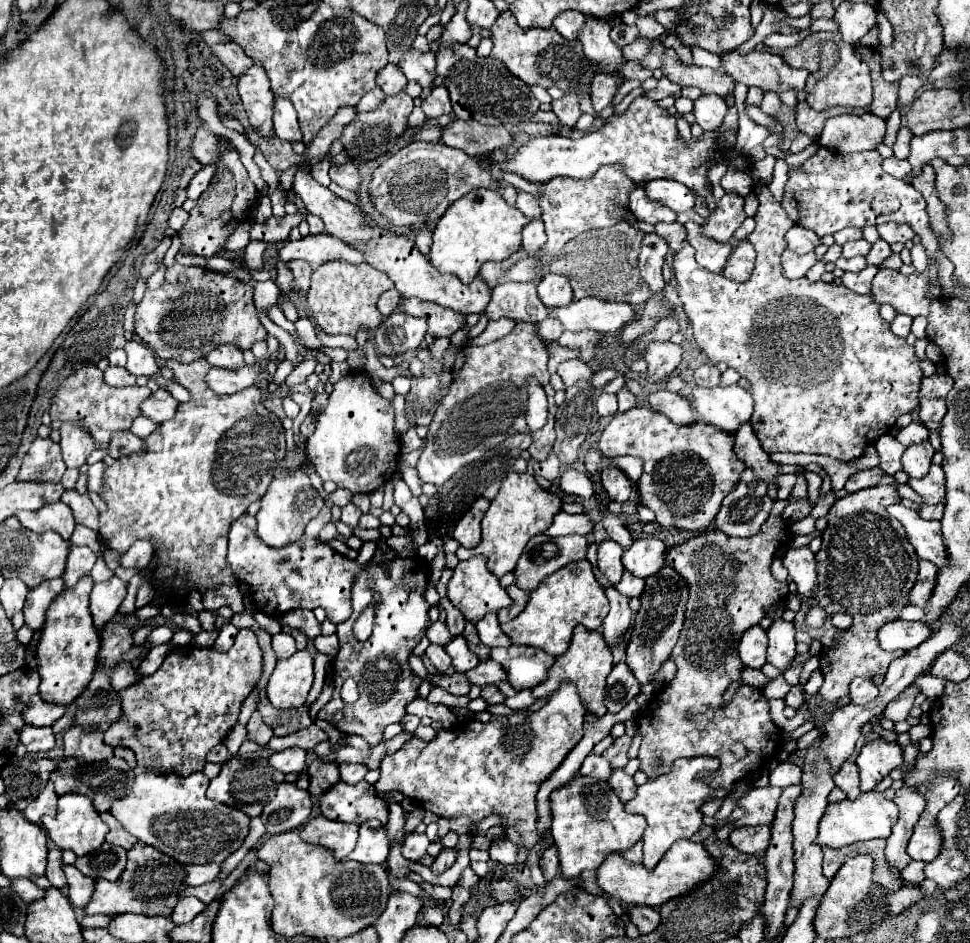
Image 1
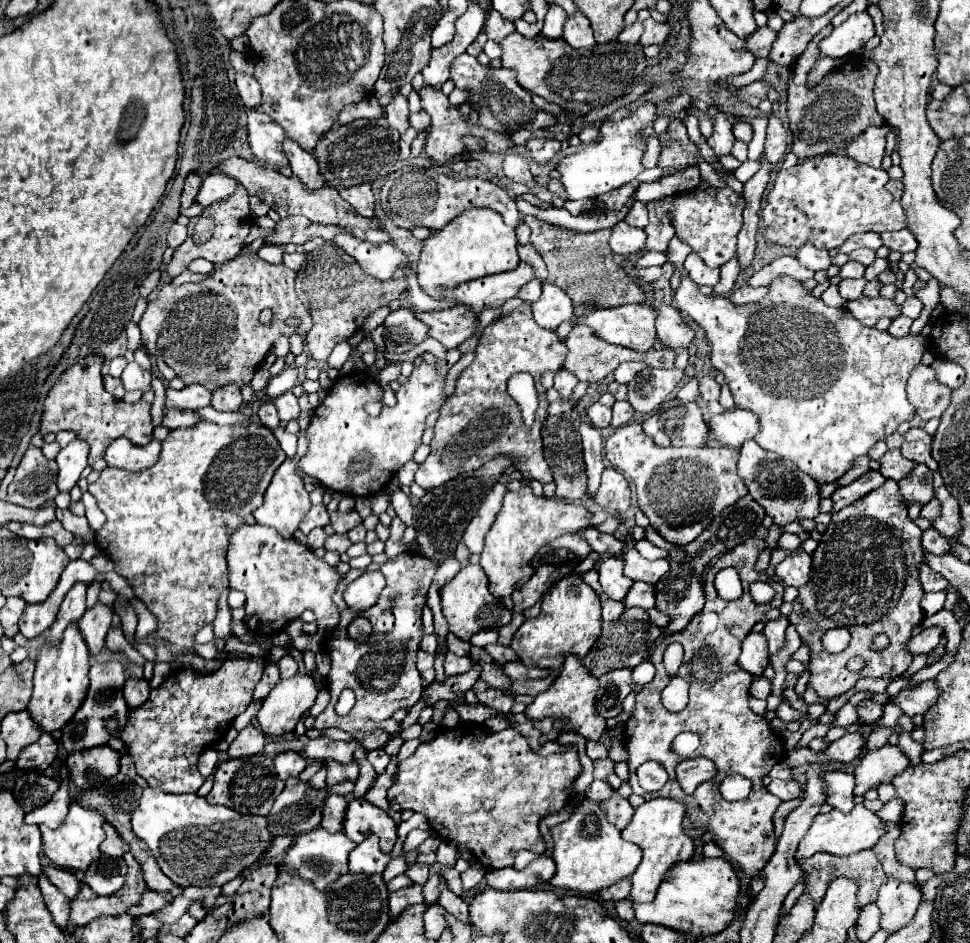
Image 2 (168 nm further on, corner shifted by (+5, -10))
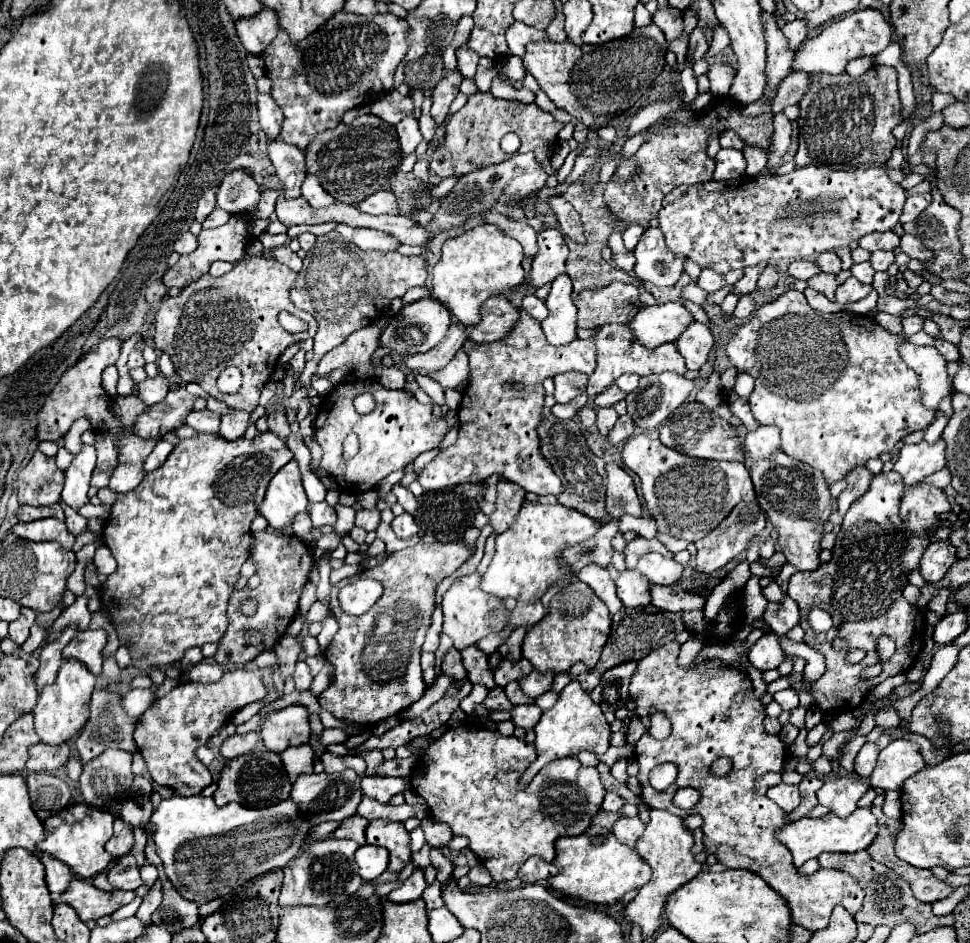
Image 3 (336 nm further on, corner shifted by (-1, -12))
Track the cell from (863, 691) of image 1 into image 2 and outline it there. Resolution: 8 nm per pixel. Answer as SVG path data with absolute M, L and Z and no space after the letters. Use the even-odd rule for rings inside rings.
M864 700L858 706L858 718L862 722L866 722L866 724L878 722L882 718L882 714L884 714L884 706L878 704L878 702L874 702L874 700Z

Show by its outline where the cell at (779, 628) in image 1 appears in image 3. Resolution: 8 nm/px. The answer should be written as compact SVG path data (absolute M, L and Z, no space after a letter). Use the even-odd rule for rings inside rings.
M788 596L780 604L770 602L768 608L766 608L766 612L764 612L764 620L766 620L766 624L770 626L770 630L776 636L786 636L786 632L792 630L798 624L798 620L800 620L798 606Z

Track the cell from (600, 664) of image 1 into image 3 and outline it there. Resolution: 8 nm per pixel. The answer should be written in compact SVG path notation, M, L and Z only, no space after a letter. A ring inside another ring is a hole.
M576 678L560 692L558 702L550 710L542 712L542 718L534 726L534 732L536 732L534 744L536 744L538 758L522 774L522 778L520 778L522 786L526 786L542 770L542 766L546 766L552 760L574 756L578 750L590 750L590 752L600 756L610 746L610 742L608 742L610 740L610 724L606 722L598 704L592 702L590 694L586 690L582 690L582 686L578 684Z

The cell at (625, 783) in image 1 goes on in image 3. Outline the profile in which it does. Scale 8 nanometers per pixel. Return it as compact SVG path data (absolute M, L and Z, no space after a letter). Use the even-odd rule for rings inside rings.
M620 816L620 820L614 824L612 832L620 842L624 842L630 848L634 848L636 840L644 832L644 824L642 824L642 820L638 816L632 816L632 818L630 816Z

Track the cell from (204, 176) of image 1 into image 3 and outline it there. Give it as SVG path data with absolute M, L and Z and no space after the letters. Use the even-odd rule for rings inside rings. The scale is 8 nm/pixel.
M236 170L228 174L218 186L216 206L230 214L252 212L258 204L258 198L260 198L260 188L254 182L252 174L246 170Z

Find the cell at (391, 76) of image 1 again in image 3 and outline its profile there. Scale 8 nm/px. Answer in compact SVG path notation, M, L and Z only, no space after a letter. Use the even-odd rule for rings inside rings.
M408 114L406 118L402 118L396 124L396 132L398 132L398 138L400 138L402 154L414 152L416 146L420 144L420 140L422 140L422 134L418 130L418 120L414 118L414 114Z

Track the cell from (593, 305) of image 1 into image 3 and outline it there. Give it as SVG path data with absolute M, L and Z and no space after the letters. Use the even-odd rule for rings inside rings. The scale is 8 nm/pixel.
M668 302L640 308L626 326L632 330L634 338L640 340L640 344L654 348L674 342L690 322L694 322L694 318L680 302Z

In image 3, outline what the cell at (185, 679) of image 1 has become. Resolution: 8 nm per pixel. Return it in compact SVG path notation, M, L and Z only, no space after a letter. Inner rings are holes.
M248 668L228 670L222 680L214 684L200 682L180 682L166 694L158 698L136 722L134 742L144 756L152 780L160 786L168 786L178 796L200 794L212 776L208 768L198 760L196 750L204 746L212 734L230 722L232 716L252 702L260 702L266 696L266 688L258 672Z

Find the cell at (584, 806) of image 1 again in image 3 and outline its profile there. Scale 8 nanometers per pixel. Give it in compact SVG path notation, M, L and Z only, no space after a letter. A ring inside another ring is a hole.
M592 824L580 836L558 838L554 864L558 866L560 874L548 880L548 886L552 890L580 898L590 904L604 904L604 906L614 904L630 890L642 888L652 874L650 866L642 860L642 856L636 854L634 848L628 848L626 844L618 842L612 830L596 824Z

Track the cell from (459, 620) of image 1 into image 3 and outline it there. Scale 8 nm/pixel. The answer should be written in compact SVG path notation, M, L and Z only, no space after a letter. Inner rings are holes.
M470 646L466 650L462 650L462 664L468 672L468 680L472 684L484 684L488 688L494 688L494 678L492 672L488 670L488 656L478 650L476 646Z

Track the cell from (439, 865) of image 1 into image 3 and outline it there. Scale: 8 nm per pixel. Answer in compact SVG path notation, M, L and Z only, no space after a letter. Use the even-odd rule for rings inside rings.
M436 880L434 884L430 884L430 886L424 890L424 896L422 896L422 898L424 898L428 910L434 910L434 908L444 906L444 900L442 900L442 886L440 886L440 882Z

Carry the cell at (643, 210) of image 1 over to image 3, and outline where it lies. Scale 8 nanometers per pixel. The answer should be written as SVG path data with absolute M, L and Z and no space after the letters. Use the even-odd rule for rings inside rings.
M648 228L642 234L634 256L636 276L654 286L672 286L684 272L684 258L666 248L660 228Z

